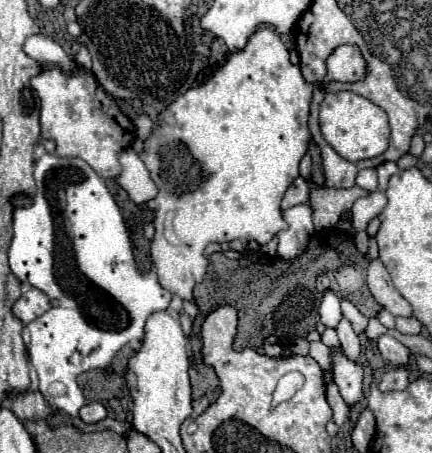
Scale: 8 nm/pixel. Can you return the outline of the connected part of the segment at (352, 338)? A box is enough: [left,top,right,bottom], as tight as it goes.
[337,319,361,361]

